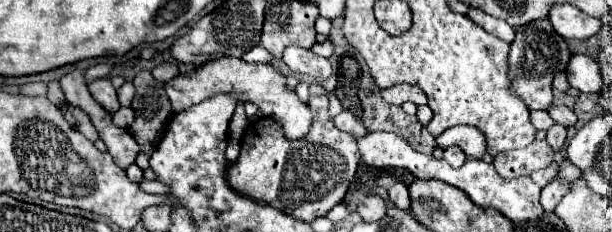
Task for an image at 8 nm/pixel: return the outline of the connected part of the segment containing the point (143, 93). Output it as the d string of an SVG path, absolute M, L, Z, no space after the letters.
M141 71L133 85L137 89L137 95L133 99L133 111L135 121L131 123L129 131L133 139L139 143L141 151L137 155L137 165L141 169L149 167L151 149L155 149L155 141L161 135L161 129L165 129L167 119L171 119L171 103L163 91L163 83L159 83L151 71Z

